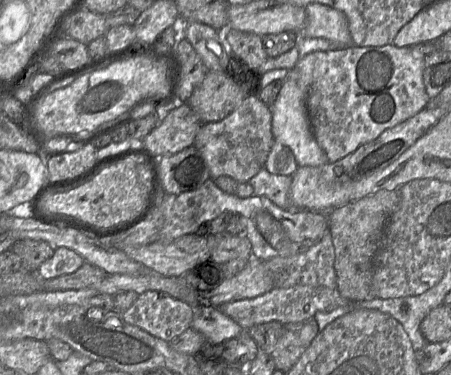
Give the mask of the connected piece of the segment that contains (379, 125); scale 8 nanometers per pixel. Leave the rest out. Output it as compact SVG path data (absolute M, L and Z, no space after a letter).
M352 44L334 50L312 52L298 60L297 64L292 70L297 71L304 82L306 92L306 107L312 132L318 145L326 153L330 163L341 160L342 158L356 151L361 145L375 140L385 130L406 121L428 105L430 98L426 93L423 82L424 56L425 55L421 53L415 53L410 47L397 47L394 44L387 44L383 46L358 46Z

